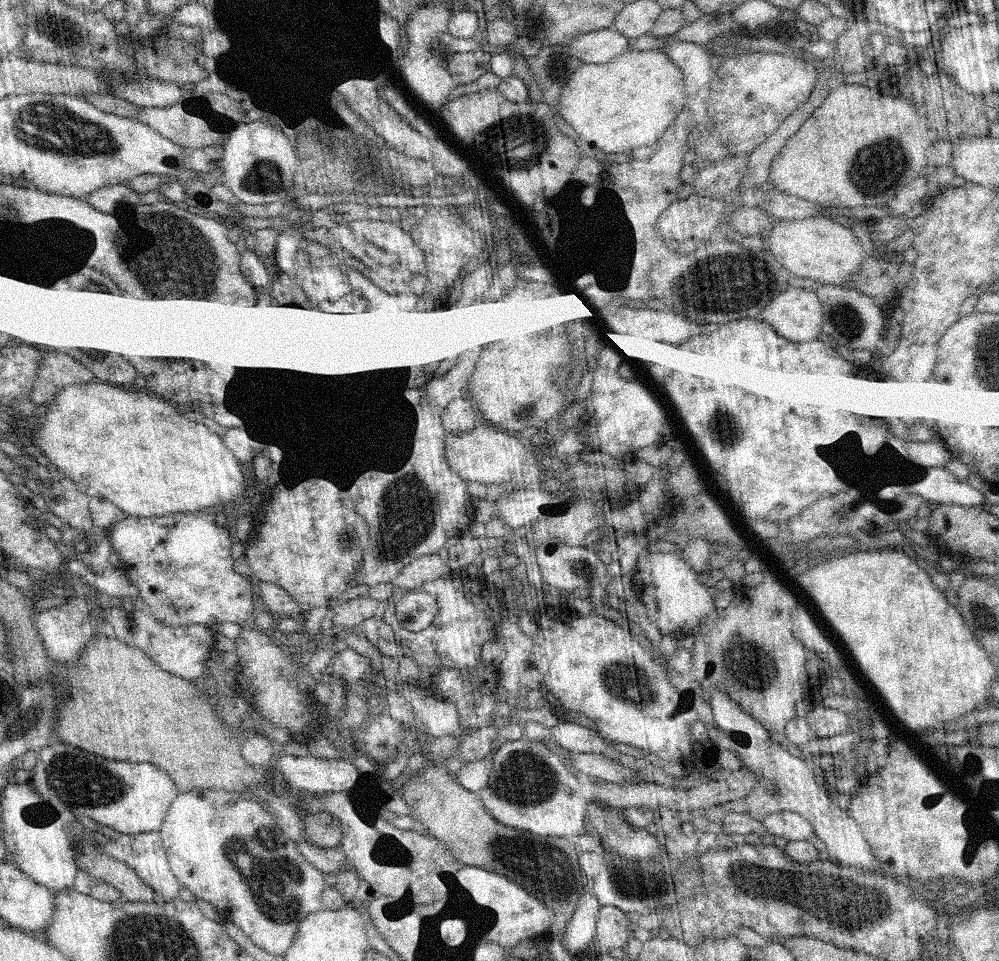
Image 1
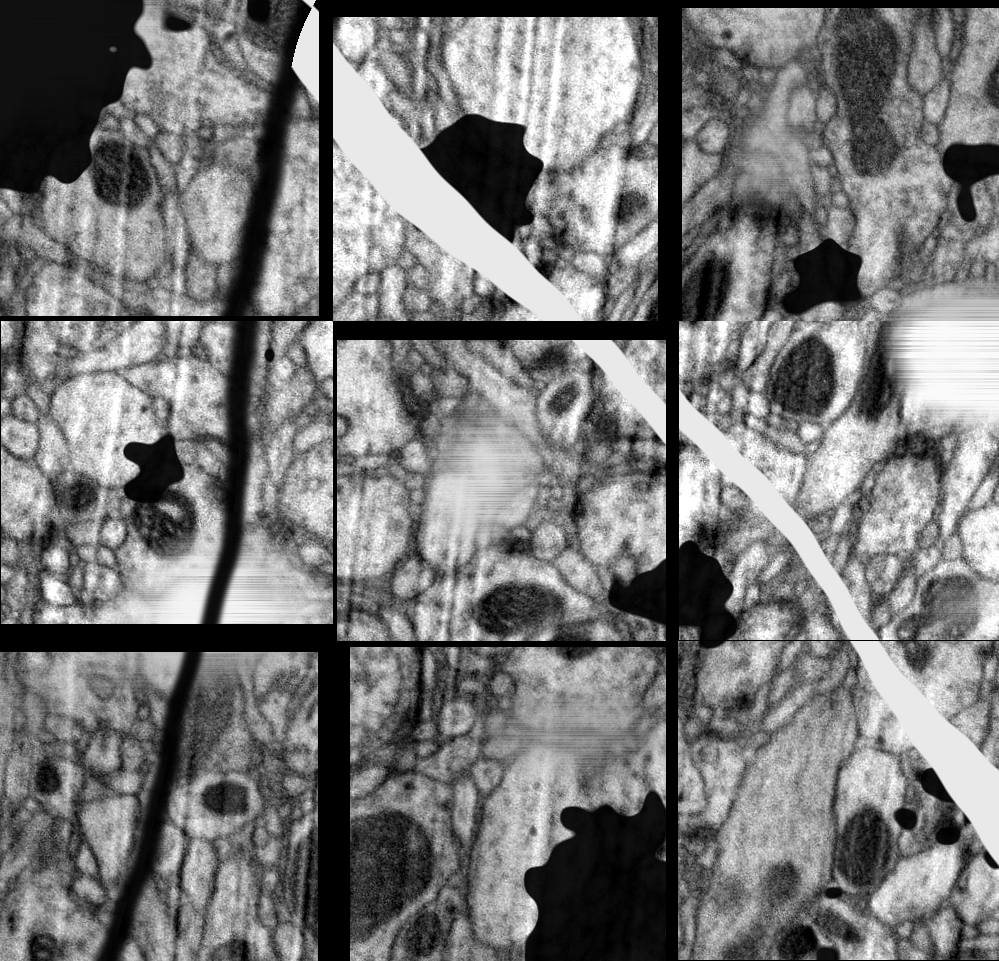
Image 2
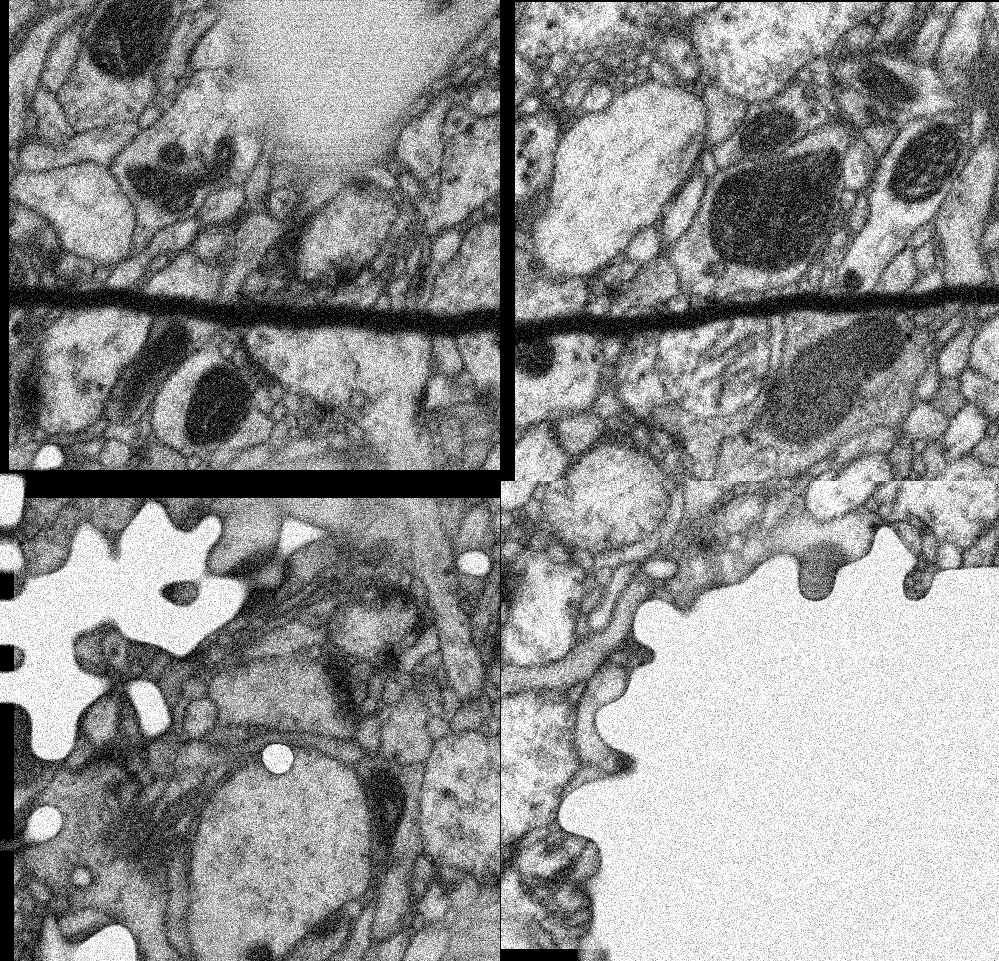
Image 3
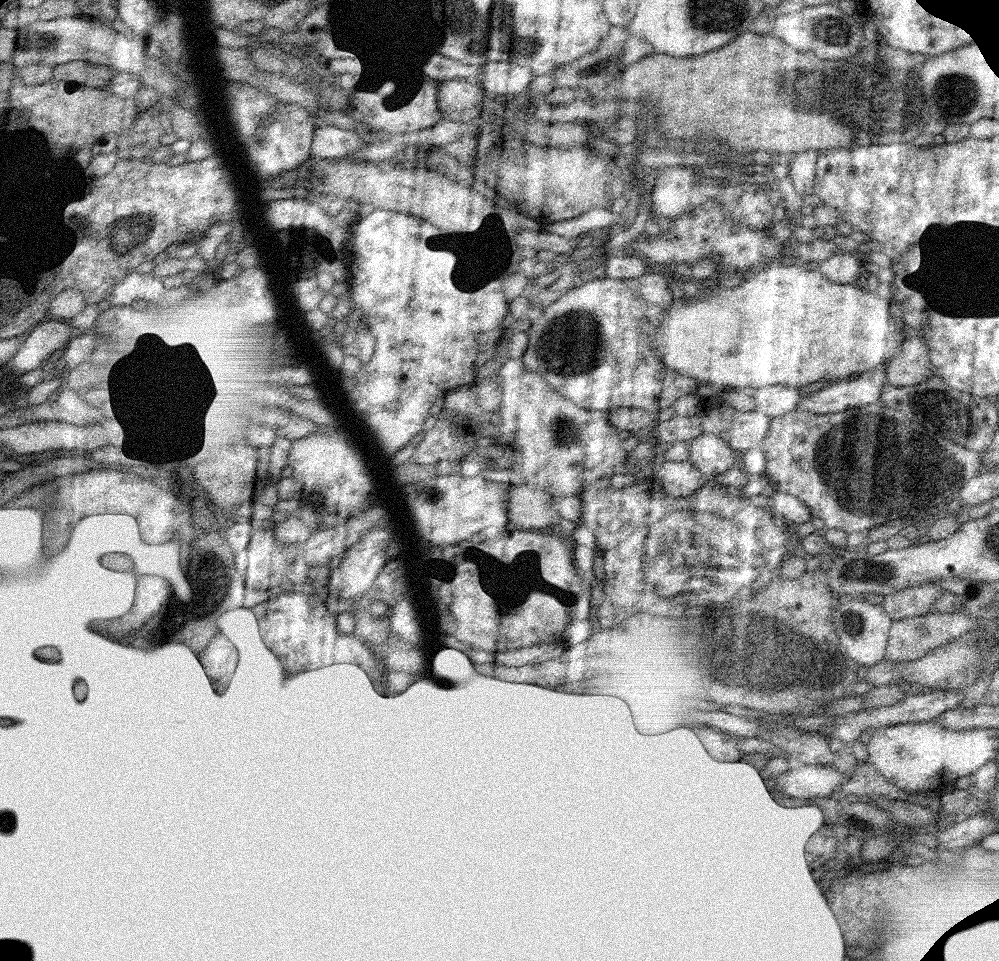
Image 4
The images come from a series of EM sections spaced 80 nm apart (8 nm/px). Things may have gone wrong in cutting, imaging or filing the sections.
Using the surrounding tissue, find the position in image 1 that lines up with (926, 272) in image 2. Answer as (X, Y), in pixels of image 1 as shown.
(610, 908)

